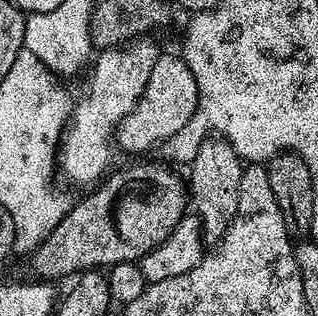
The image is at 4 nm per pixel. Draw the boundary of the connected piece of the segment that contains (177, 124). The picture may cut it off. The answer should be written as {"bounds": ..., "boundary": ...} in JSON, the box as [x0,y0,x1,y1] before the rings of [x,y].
{"bounds":[115,54,197,152],"boundary":[[[162,54],[147,78],[147,86],[141,95],[141,101],[121,120],[115,133],[115,144],[125,152],[145,152],[148,148],[164,145],[175,134],[187,126],[191,114],[197,109],[197,83],[195,74],[187,66],[184,55],[169,56]]]}

